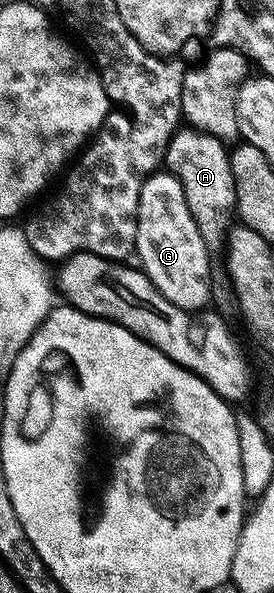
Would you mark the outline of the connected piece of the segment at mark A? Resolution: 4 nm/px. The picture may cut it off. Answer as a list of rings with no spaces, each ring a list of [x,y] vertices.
[[[191,125],[181,126],[172,134],[164,154],[163,166],[182,185],[190,217],[194,217],[198,233],[202,233],[205,243],[212,249],[225,242],[236,215],[234,173],[230,173],[229,154],[229,148],[221,140],[204,131],[197,131]]]

